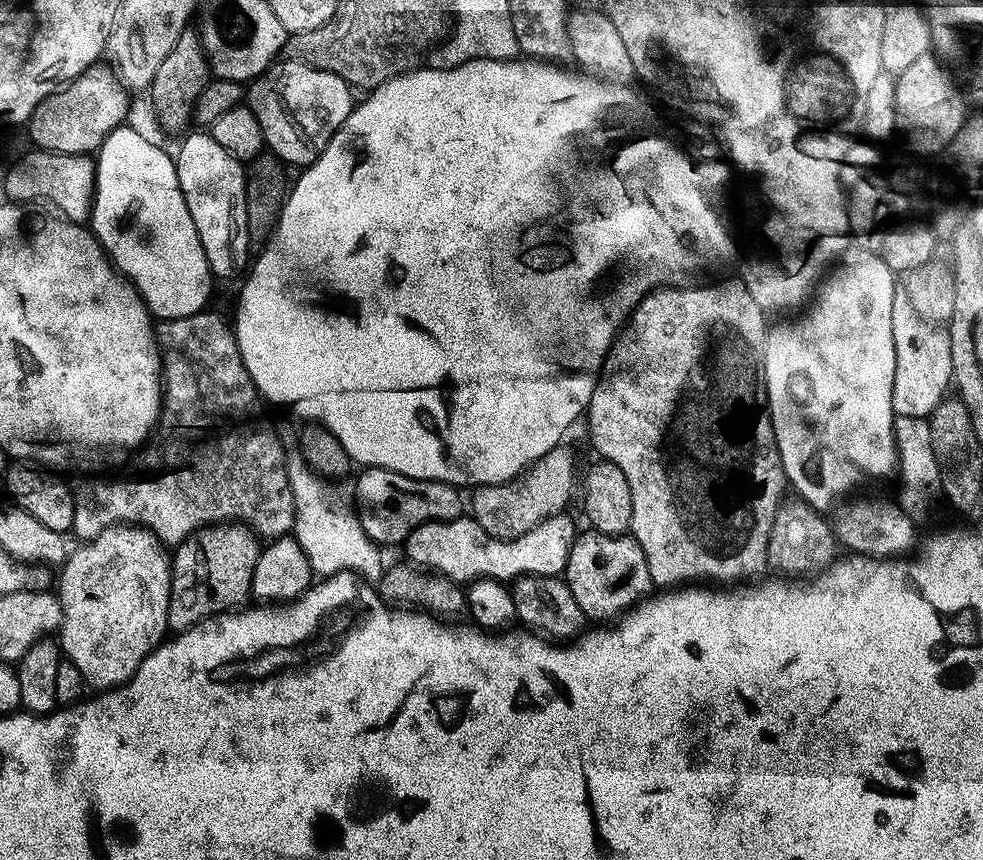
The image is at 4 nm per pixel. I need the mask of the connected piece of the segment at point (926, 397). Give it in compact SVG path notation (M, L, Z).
M897 291L892 306L892 330L894 332L894 386L892 387L892 411L896 416L928 418L945 399L944 391L952 384L950 366L950 338L947 331L920 319L910 306L904 291Z

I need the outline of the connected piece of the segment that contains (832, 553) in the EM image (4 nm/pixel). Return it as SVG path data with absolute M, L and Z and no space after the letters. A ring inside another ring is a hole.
M788 498L781 503L778 514L774 514L774 526L770 526L769 569L777 568L777 573L788 578L808 578L832 563L838 554L838 541L831 523L820 516L823 515L802 499Z

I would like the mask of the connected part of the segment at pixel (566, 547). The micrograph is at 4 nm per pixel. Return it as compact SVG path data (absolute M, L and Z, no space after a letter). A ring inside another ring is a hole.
M568 514L551 516L546 522L538 522L534 530L526 530L513 540L499 540L488 536L482 526L473 520L471 515L459 516L456 520L431 520L422 526L418 526L407 536L402 545L407 563L429 572L435 572L437 576L445 576L447 580L455 580L457 584L464 586L469 582L488 577L503 582L513 582L521 576L560 576L563 573L566 562L570 558L572 544L576 541L578 527Z

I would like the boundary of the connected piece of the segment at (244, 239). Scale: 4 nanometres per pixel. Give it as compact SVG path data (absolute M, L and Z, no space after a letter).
M189 131L183 137L185 140L181 142L180 149L174 152L178 186L182 186L186 210L190 210L190 218L194 218L194 230L198 230L198 238L202 242L202 250L206 250L206 262L213 277L217 281L232 280L236 275L239 277L250 264L244 181L246 168L224 147L218 146L218 142L214 142L211 131L196 131L200 132Z

